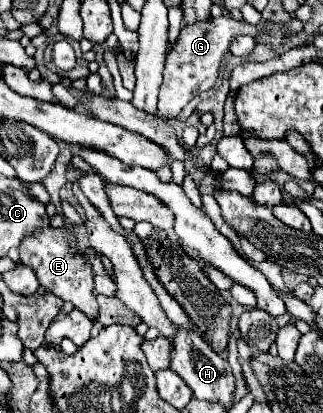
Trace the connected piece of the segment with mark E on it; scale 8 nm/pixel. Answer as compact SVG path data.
M45 226L43 230L33 230L23 238L19 244L19 256L21 262L31 266L37 272L37 278L43 288L47 288L51 294L59 296L65 302L71 302L77 310L81 310L87 318L93 322L97 320L97 298L93 290L93 274L91 274L91 264L83 258L81 248L77 246L77 234L73 226Z

